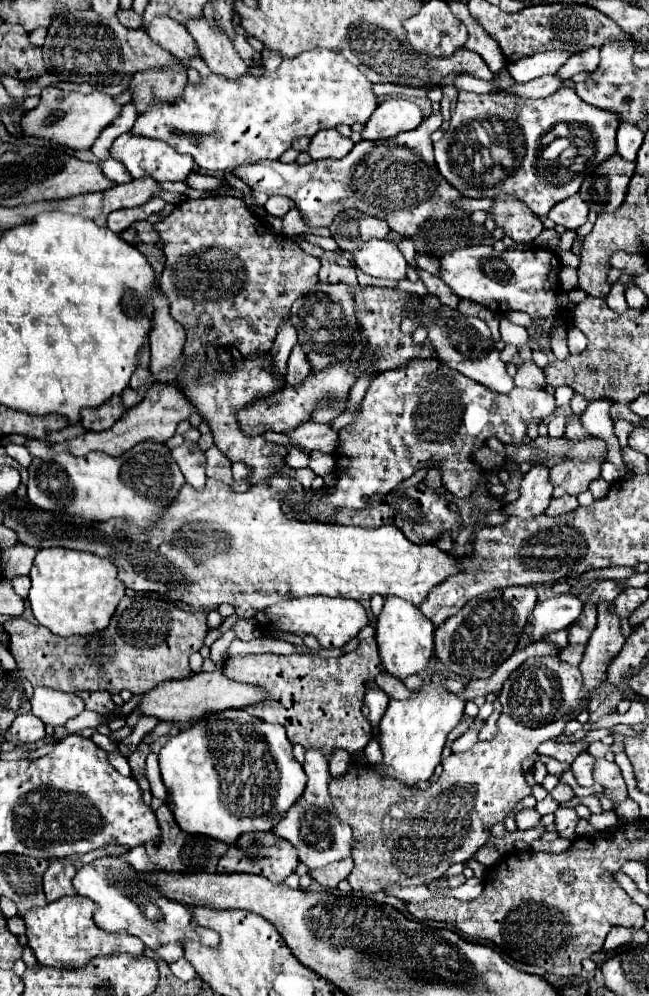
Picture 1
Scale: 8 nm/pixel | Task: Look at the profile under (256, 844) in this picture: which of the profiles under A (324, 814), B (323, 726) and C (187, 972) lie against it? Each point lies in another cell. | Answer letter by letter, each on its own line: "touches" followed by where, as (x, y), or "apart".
A: touches (288, 842)
B: apart
C: apart

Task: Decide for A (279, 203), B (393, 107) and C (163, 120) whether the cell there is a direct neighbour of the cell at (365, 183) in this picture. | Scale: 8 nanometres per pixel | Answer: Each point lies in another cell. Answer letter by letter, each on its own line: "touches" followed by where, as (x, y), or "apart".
A: touches (284, 195)
B: touches (395, 135)
C: touches (253, 162)

